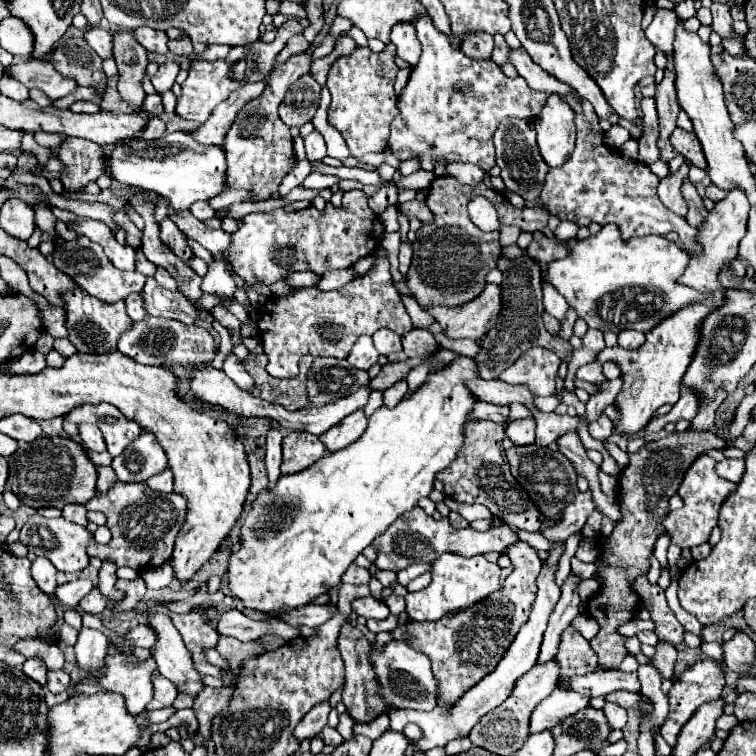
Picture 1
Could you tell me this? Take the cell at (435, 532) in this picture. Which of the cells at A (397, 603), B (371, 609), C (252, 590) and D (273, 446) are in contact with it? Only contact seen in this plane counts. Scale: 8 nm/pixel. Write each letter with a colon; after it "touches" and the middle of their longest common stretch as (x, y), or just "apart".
A: apart
B: apart
C: touches (394, 522)
D: apart

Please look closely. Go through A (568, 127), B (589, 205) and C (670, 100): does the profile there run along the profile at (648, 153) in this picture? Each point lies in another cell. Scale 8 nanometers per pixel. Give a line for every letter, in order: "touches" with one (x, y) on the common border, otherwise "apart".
A: apart
B: touches (643, 162)
C: touches (658, 127)

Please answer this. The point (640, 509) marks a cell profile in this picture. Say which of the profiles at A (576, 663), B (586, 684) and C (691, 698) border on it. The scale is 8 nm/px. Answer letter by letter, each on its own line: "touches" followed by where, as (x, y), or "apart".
A: touches (595, 654)
B: touches (607, 669)
C: apart

